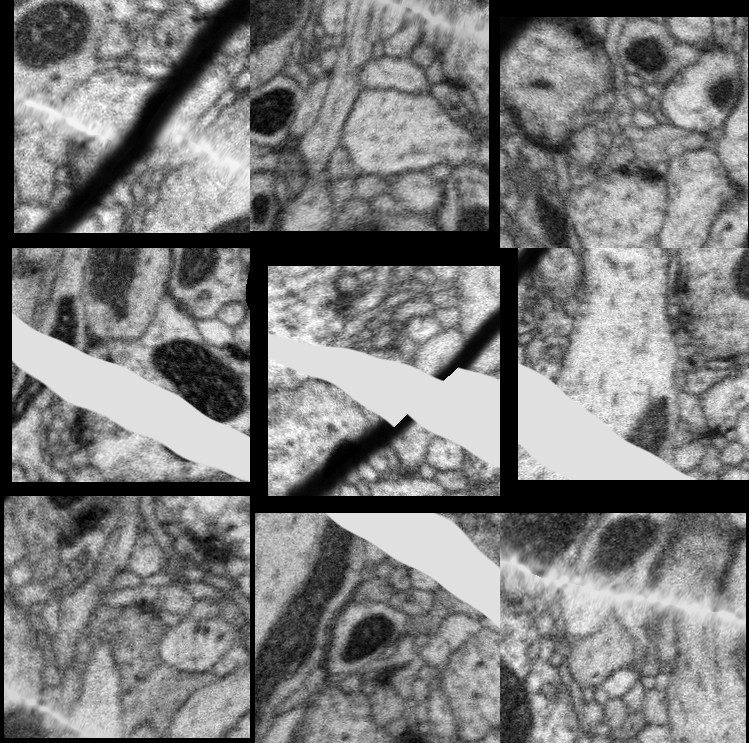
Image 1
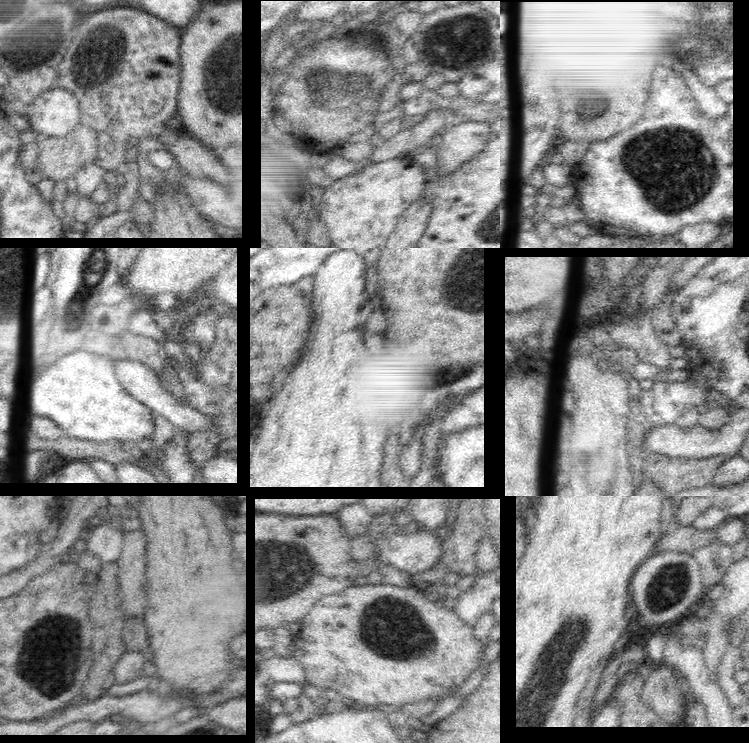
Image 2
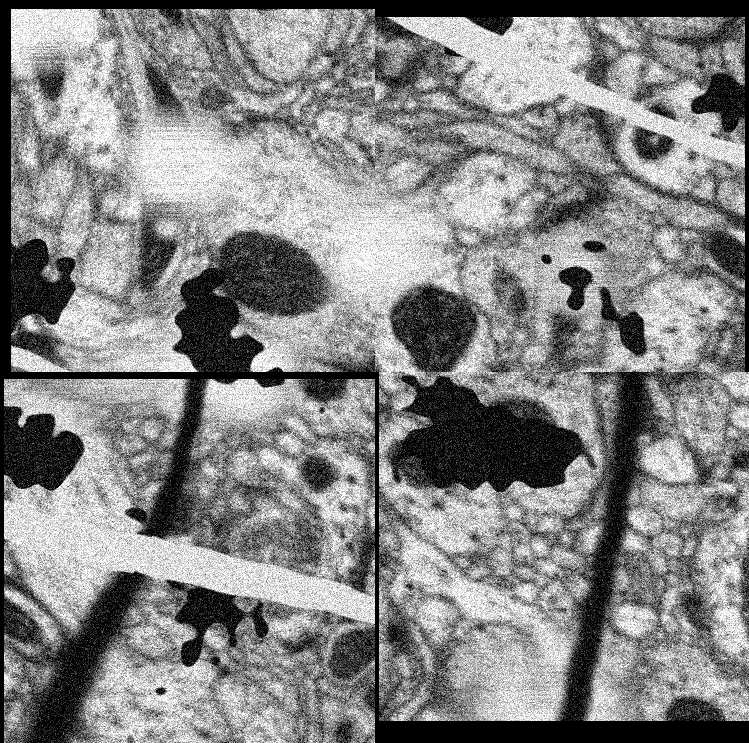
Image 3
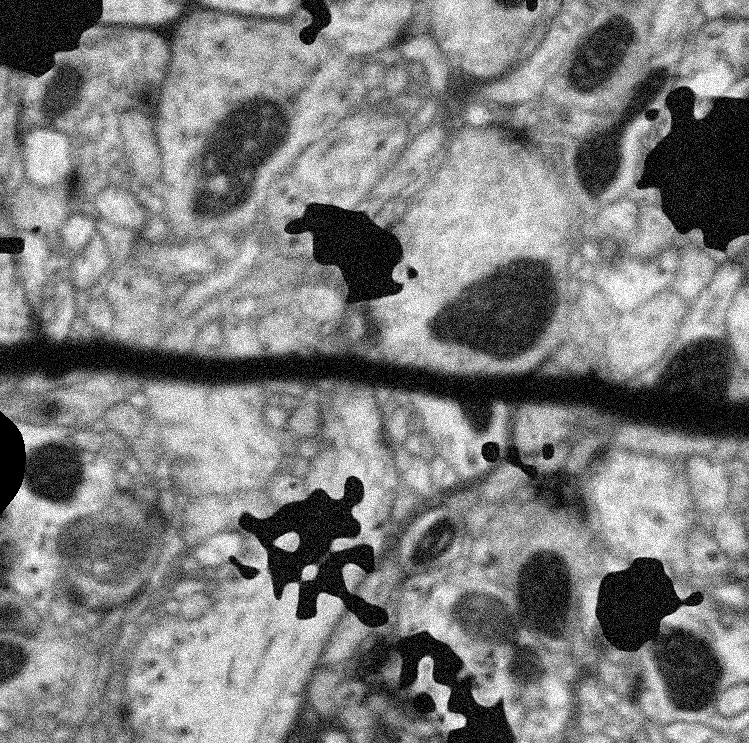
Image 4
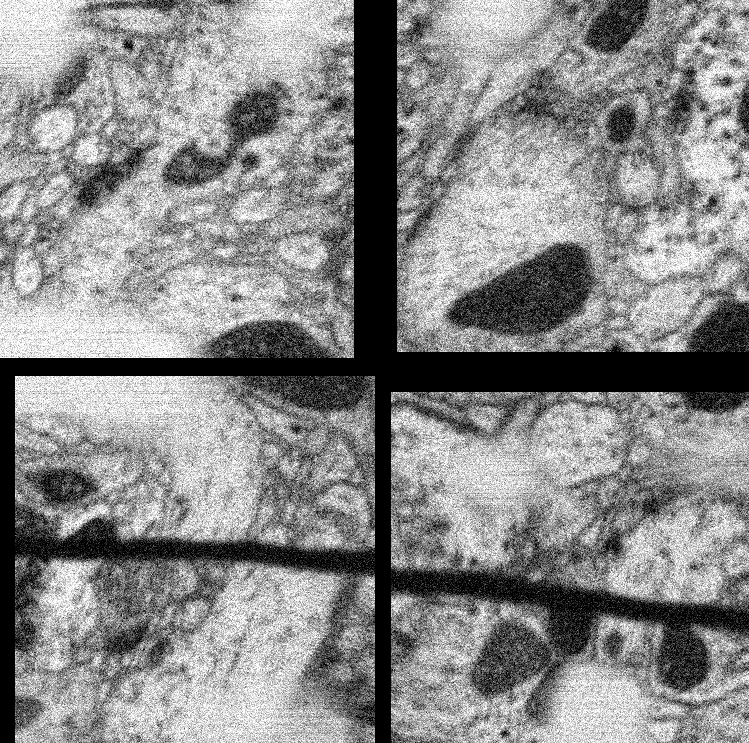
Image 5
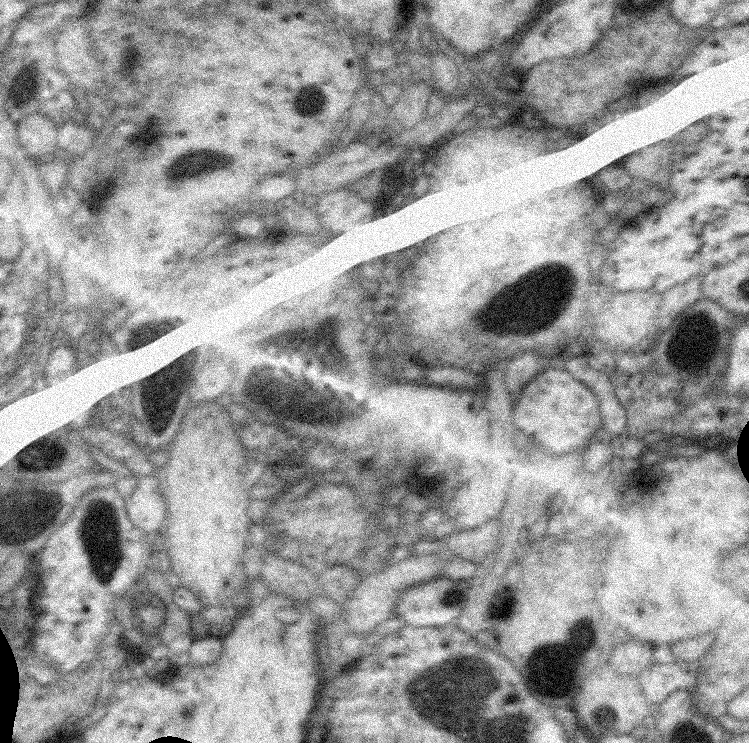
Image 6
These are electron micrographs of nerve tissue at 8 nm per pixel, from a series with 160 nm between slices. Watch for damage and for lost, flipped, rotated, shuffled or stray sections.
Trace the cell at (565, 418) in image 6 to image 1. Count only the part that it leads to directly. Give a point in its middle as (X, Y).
(390, 133)

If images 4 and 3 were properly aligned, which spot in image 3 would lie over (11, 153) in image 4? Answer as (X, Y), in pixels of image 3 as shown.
(705, 470)

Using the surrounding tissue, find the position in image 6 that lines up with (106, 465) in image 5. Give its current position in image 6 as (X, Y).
(110, 445)

